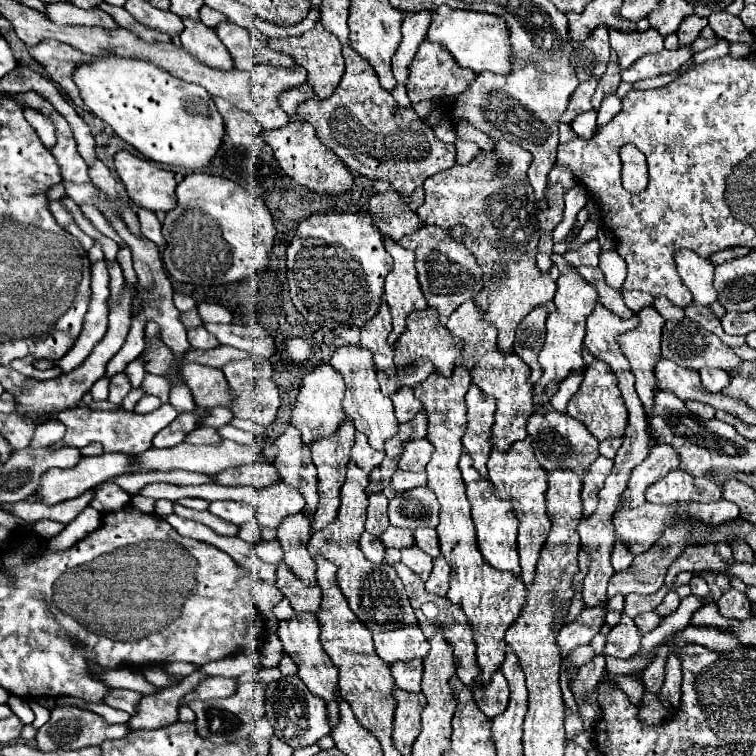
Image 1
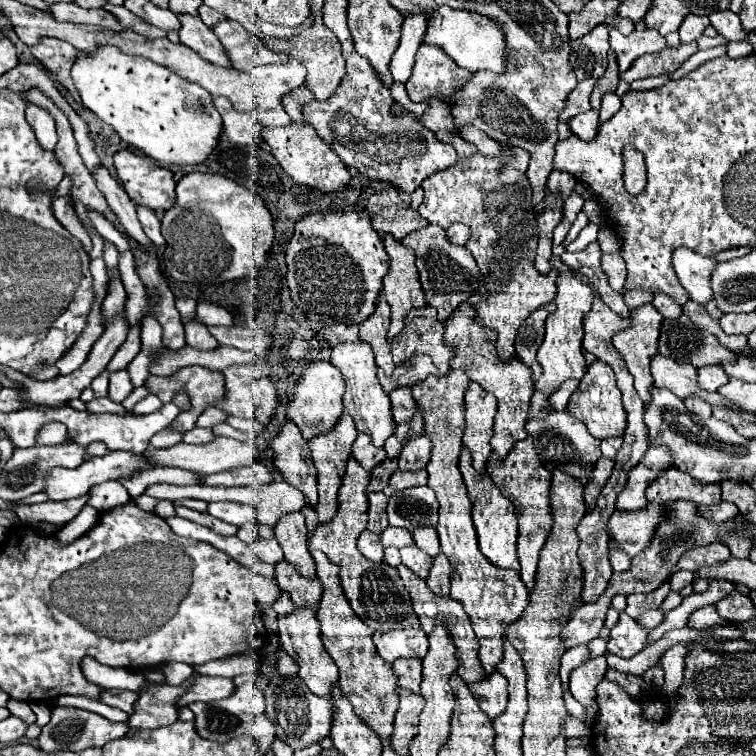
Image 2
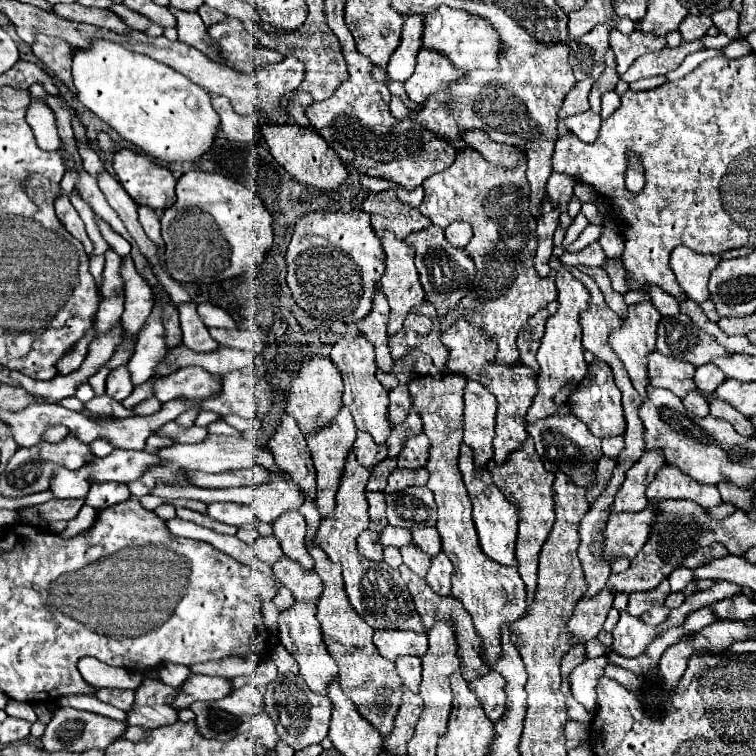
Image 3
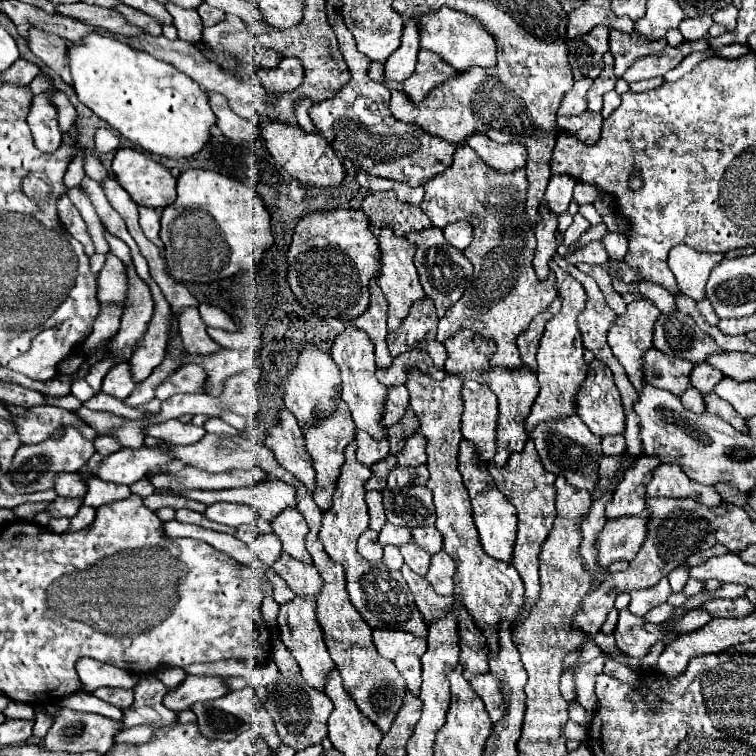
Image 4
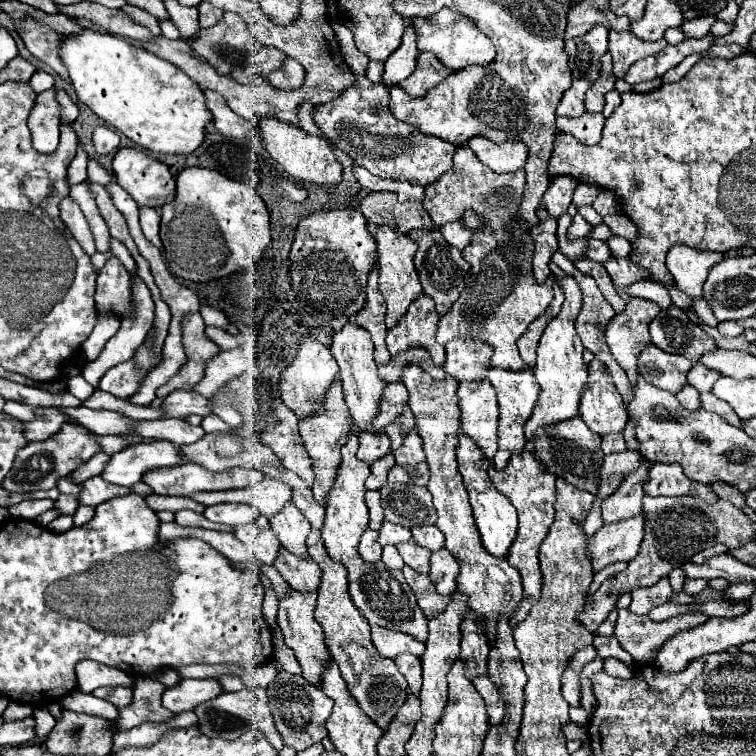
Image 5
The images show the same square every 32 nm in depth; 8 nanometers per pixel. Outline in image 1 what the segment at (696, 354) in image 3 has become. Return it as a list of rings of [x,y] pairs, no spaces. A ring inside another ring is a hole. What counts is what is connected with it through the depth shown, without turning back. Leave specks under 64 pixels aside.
[[[684,318],[682,322],[666,322],[664,330],[662,330],[662,356],[676,362],[676,364],[682,364],[684,368],[690,368],[690,370],[702,370],[704,366],[710,366],[710,368],[720,368],[720,370],[726,370],[726,372],[734,372],[740,368],[742,360],[734,354],[732,348],[728,348],[724,342],[720,342],[712,332],[706,332],[704,328],[700,328],[698,324],[694,324],[692,320]]]

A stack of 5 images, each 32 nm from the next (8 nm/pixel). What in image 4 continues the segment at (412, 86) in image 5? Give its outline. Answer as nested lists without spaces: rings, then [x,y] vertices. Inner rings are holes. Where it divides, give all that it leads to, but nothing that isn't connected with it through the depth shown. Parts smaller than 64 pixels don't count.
[[[420,50],[418,54],[418,64],[414,74],[404,80],[404,92],[408,94],[408,98],[412,102],[422,102],[434,88],[438,88],[440,84],[444,84],[446,80],[454,78],[458,72],[446,64],[438,54],[428,52],[428,50]]]

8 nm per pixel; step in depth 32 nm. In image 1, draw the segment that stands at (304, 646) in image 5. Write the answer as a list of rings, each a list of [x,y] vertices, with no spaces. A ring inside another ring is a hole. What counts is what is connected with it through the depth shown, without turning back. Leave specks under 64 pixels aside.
[[[306,612],[306,616],[296,616],[294,620],[288,620],[286,624],[278,624],[278,636],[284,644],[284,652],[298,666],[298,676],[306,684],[306,688],[314,696],[326,700],[330,728],[334,728],[340,718],[340,712],[338,712],[338,670],[330,664],[330,658],[326,656],[326,652],[322,652],[318,634],[320,634],[320,624],[318,624],[316,616],[310,616],[308,612]]]

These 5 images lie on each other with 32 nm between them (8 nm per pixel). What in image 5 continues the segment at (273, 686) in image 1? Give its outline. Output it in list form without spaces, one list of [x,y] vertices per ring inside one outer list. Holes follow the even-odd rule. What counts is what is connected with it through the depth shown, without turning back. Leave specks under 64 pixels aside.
[[[280,672],[278,678],[268,686],[268,708],[274,718],[276,730],[280,732],[286,746],[294,750],[306,750],[308,746],[320,742],[328,736],[326,732],[326,718],[332,712],[332,700],[312,684],[306,684],[302,676]]]

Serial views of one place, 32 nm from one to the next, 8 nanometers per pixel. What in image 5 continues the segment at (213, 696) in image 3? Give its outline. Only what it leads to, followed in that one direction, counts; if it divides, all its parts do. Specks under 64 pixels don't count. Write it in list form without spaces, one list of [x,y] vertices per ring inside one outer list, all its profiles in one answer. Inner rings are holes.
[[[186,678],[180,684],[176,684],[174,688],[168,688],[162,696],[162,704],[174,712],[186,712],[186,710],[194,710],[194,706],[208,702],[216,696],[220,696],[224,690],[220,686],[220,682],[216,678]]]

